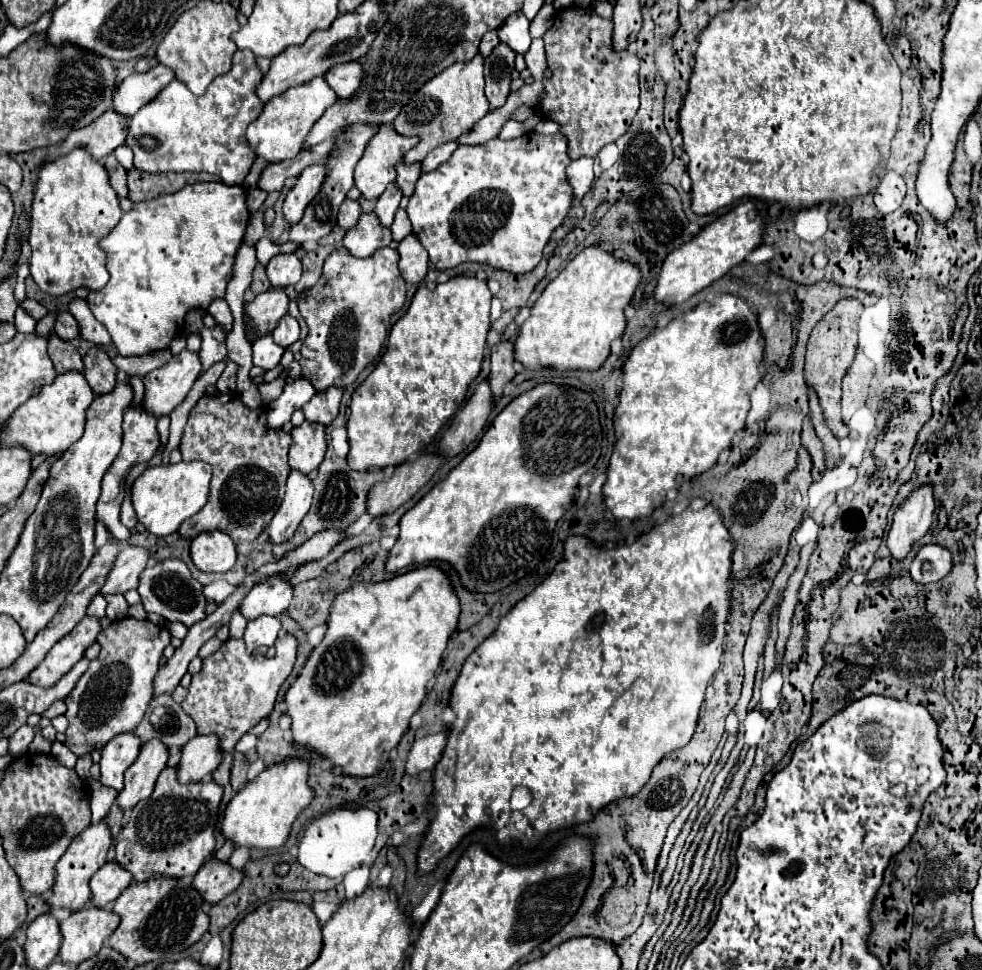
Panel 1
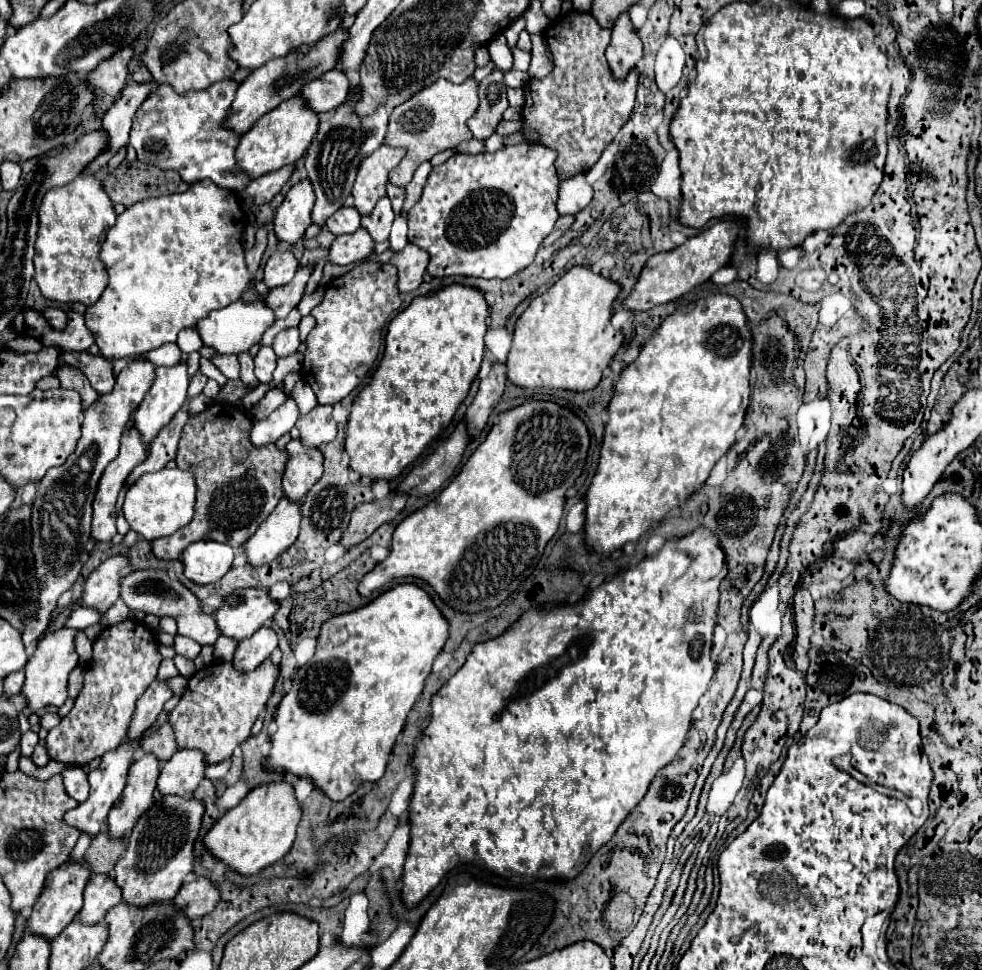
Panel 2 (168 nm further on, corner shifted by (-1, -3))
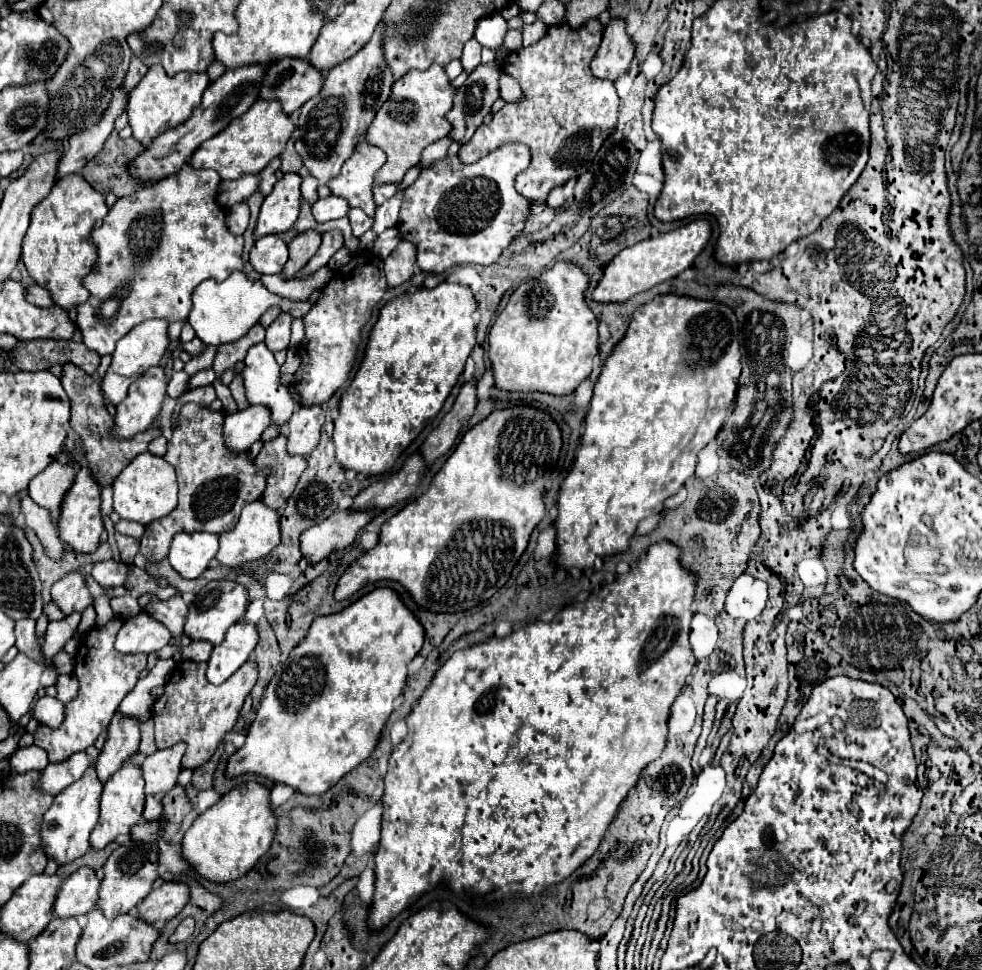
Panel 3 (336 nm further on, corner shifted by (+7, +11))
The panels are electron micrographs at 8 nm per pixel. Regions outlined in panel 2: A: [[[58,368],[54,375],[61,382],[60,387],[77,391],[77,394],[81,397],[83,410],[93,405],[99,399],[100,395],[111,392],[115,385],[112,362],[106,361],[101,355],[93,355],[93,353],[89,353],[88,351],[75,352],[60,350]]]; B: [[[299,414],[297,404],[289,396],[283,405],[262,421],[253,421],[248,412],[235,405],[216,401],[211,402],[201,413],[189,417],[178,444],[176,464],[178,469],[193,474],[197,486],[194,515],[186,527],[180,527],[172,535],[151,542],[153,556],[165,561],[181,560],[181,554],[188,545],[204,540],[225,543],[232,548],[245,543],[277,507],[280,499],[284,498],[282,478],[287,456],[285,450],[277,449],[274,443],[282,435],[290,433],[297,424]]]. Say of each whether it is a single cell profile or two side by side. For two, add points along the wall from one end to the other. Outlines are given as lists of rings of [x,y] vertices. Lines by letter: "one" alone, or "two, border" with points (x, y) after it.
A: two, border (59, 369), (69, 366), (78, 369), (89, 384), (100, 394)
B: two, border (254, 421), (249, 428), (249, 440), (255, 446), (273, 444)

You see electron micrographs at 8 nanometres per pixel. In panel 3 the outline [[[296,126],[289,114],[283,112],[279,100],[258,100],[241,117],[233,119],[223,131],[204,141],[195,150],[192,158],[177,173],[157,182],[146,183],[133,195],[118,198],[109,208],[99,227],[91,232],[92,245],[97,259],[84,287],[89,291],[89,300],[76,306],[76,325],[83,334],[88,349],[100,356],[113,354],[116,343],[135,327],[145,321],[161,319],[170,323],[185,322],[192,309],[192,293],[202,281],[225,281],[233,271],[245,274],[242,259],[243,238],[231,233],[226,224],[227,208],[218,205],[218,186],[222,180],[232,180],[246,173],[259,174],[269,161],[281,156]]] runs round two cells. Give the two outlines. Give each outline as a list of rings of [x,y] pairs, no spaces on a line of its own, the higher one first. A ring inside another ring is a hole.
[[[258,100],[241,117],[233,119],[223,131],[204,141],[189,162],[195,169],[212,169],[222,180],[232,180],[246,173],[259,174],[269,161],[281,156],[296,126],[289,114],[283,112],[279,100]]]
[[[186,162],[181,166],[181,169],[177,173],[173,173],[168,177],[165,177],[157,182],[146,183],[142,189],[139,189],[133,195],[128,195],[124,198],[118,198],[117,201],[109,208],[107,216],[99,223],[99,227],[94,228],[91,232],[92,245],[95,246],[97,253],[97,259],[93,265],[89,275],[85,277],[84,287],[89,291],[89,300],[85,303],[80,303],[76,306],[77,319],[76,325],[83,334],[83,342],[88,349],[96,351],[100,356],[106,354],[113,354],[116,349],[116,343],[119,339],[122,339],[135,327],[145,321],[161,319],[170,323],[185,322],[188,319],[190,309],[192,309],[192,293],[200,285],[202,281],[212,279],[213,281],[220,282],[225,281],[233,271],[241,271],[245,274],[245,264],[242,259],[243,252],[243,238],[231,233],[226,224],[227,208],[222,205],[218,205],[217,194],[218,186],[221,183],[221,177],[212,169],[195,169],[190,165],[190,162]]]

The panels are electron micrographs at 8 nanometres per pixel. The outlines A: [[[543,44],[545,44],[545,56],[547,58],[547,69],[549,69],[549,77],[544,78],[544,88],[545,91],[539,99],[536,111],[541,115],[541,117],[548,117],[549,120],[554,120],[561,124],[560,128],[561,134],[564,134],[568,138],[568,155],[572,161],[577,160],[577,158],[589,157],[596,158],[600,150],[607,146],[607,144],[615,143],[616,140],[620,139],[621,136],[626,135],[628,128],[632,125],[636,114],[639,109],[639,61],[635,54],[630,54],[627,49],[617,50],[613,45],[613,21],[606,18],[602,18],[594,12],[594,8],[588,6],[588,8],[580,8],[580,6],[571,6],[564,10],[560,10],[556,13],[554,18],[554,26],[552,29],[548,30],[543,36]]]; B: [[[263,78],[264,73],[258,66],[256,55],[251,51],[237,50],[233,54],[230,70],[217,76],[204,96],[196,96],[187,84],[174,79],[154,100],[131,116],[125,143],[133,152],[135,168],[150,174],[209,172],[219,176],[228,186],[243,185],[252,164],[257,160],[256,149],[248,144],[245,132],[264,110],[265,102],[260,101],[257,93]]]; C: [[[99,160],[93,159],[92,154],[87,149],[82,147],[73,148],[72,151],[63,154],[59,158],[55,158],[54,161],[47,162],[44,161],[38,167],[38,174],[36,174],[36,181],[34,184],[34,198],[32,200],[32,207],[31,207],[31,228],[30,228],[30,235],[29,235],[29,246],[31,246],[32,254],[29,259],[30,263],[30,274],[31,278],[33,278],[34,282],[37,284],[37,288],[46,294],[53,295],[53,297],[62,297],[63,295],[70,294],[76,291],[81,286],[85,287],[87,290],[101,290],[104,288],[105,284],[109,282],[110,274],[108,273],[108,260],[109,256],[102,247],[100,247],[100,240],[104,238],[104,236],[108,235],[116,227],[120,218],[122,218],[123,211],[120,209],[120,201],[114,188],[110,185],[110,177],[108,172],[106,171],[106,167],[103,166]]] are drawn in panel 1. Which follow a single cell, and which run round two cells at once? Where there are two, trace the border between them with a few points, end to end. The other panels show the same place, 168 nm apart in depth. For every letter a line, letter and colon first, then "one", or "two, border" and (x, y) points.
A: one
B: one
C: one

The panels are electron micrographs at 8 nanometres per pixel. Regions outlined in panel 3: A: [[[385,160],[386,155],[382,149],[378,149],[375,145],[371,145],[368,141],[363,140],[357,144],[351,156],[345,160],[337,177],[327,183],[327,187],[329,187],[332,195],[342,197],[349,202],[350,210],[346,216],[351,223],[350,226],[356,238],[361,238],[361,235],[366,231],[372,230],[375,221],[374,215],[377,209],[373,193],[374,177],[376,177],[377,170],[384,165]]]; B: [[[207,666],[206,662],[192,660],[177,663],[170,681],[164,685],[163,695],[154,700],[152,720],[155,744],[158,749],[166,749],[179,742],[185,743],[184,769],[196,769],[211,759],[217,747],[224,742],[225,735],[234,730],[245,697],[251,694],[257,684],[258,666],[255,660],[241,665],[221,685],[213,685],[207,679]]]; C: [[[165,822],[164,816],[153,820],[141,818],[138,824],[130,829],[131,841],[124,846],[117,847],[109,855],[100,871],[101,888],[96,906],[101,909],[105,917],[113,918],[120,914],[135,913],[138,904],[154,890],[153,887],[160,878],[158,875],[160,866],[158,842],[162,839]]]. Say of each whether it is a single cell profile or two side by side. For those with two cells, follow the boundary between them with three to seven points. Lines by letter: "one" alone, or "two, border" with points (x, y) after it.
A: two, border (350, 208), (362, 208), (373, 217)
B: one
C: one

